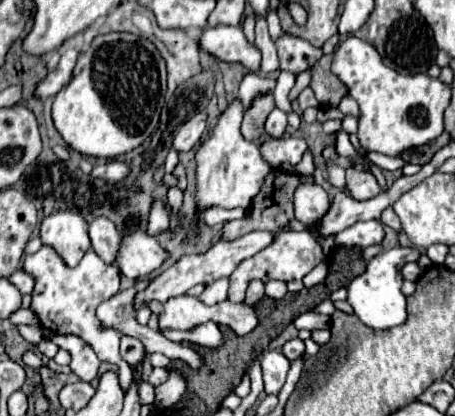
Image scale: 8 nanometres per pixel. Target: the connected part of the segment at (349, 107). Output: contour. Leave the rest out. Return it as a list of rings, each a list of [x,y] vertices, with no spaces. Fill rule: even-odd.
[[[350,95],[343,97],[337,108],[345,115],[353,115],[355,119],[361,117],[358,104]]]

